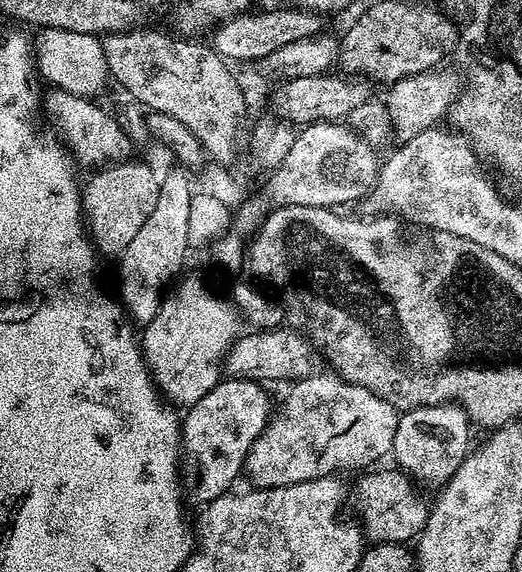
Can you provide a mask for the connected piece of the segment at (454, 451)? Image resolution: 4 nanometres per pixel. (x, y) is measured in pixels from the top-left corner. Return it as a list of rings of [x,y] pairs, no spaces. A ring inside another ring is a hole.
[[[458,402],[412,406],[399,417],[390,455],[395,456],[394,463],[406,472],[416,485],[424,489],[442,489],[443,485],[451,481],[469,451],[467,424],[469,425],[467,409]]]

